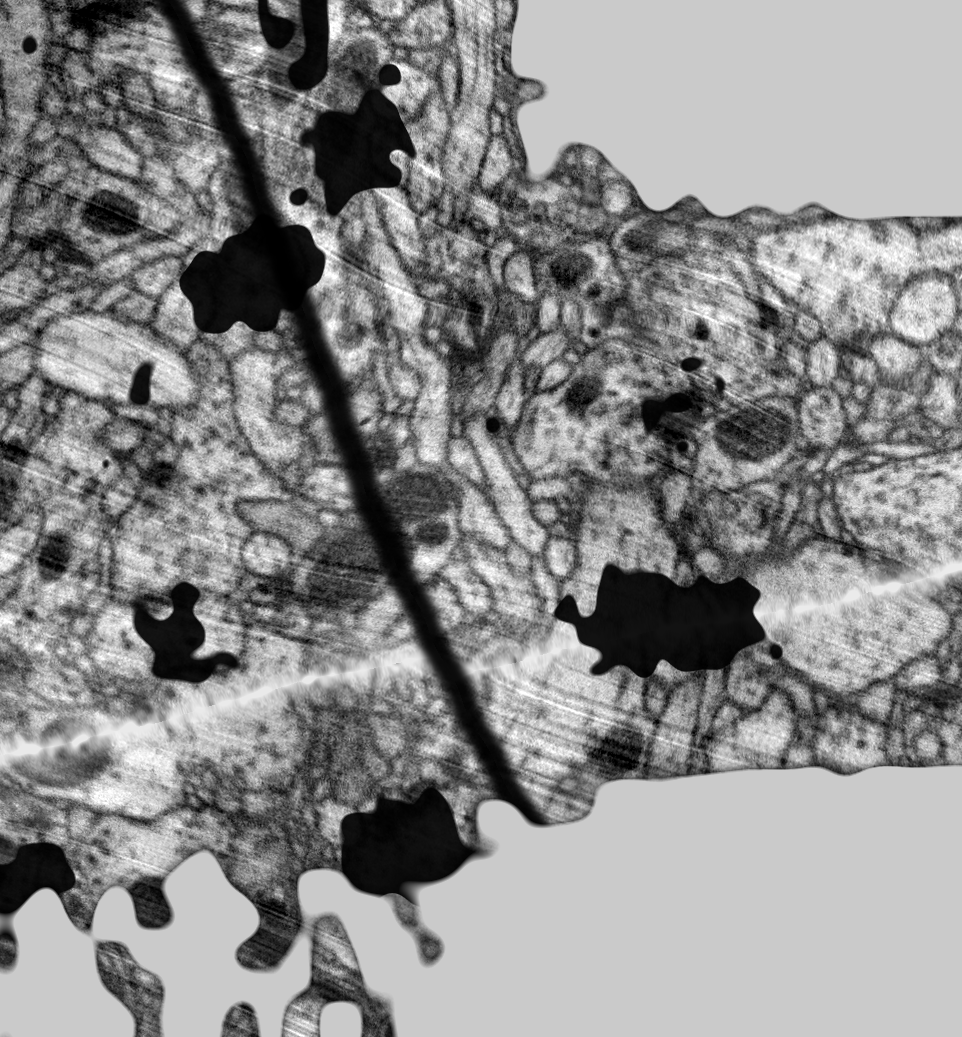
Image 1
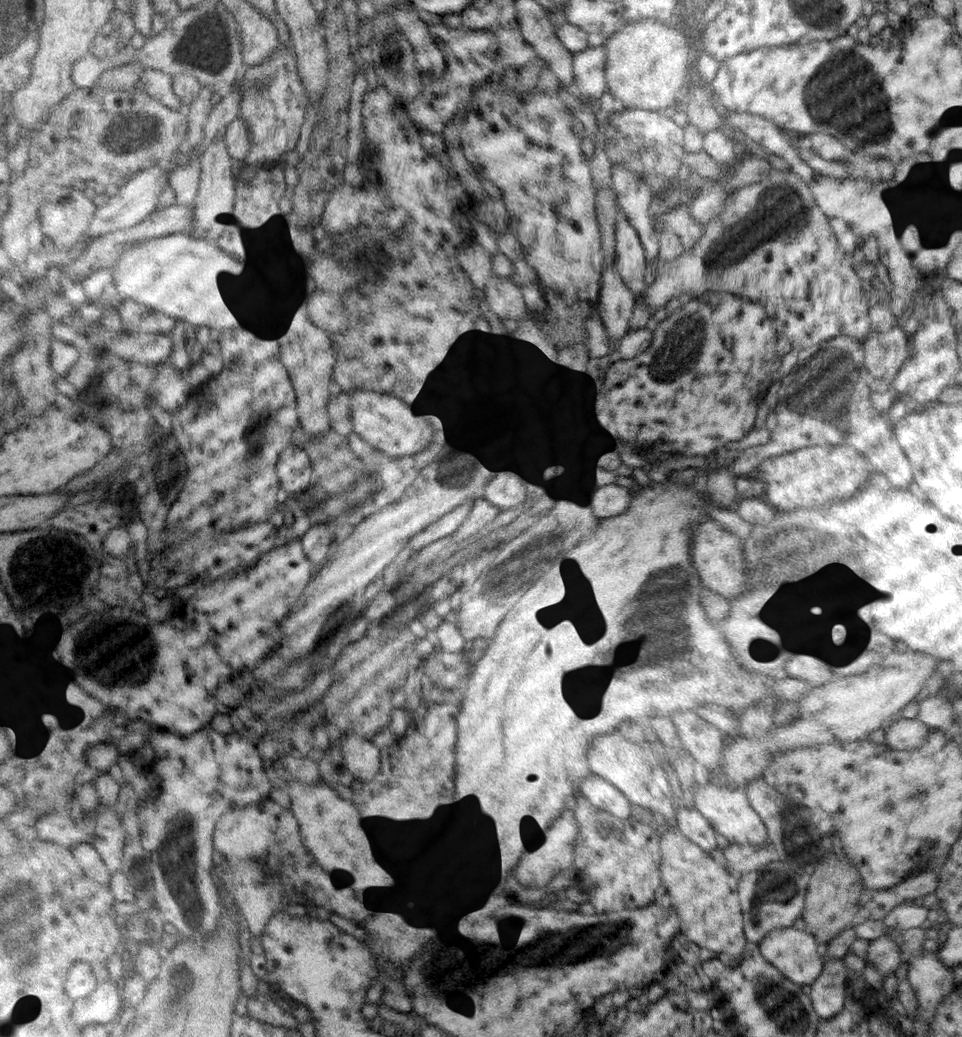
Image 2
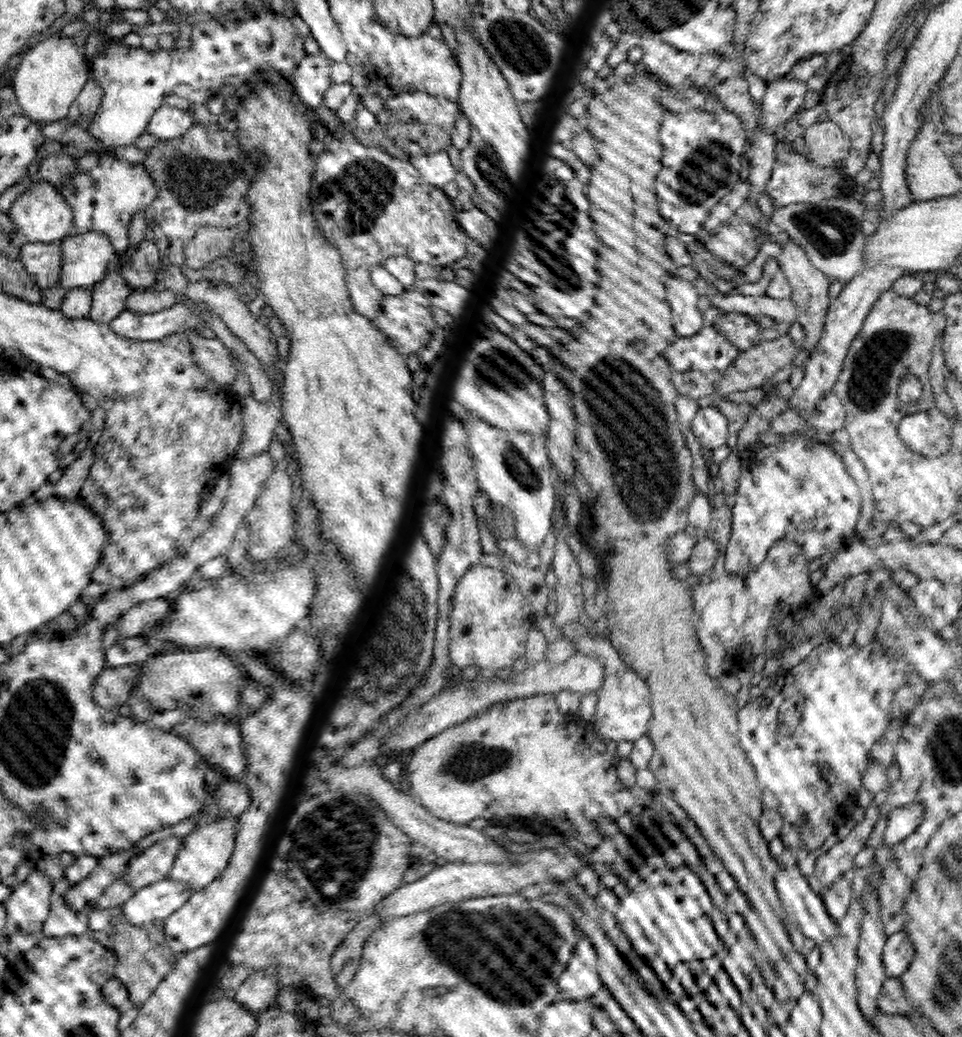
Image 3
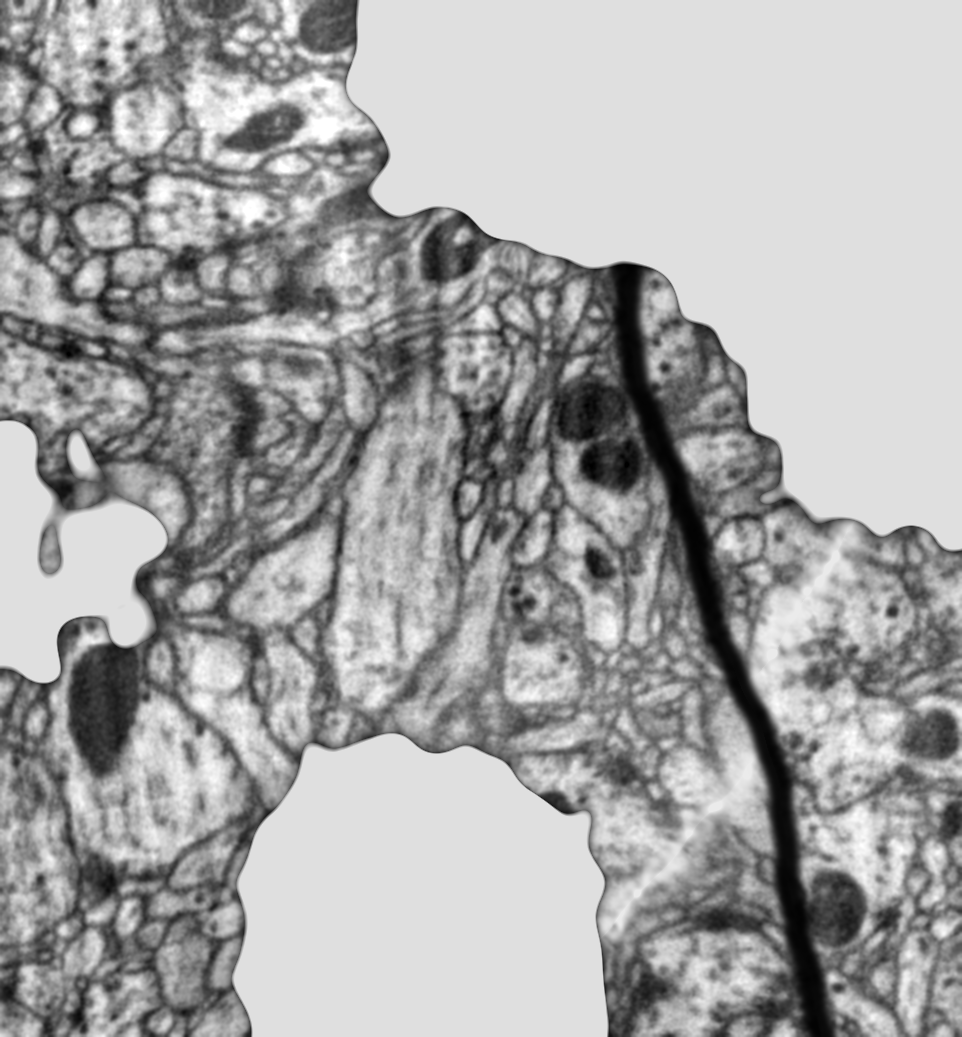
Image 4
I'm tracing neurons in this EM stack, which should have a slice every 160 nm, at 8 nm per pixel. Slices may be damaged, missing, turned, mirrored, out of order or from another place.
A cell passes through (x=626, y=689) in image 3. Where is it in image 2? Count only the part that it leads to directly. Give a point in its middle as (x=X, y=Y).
(x=362, y=760)

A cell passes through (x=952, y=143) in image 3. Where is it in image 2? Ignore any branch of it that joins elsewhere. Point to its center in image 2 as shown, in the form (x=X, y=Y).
(x=63, y=217)

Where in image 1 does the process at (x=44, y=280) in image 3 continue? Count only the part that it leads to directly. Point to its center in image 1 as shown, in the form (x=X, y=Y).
(x=939, y=402)

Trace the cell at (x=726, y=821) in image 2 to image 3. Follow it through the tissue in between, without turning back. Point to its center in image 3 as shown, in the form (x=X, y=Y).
(x=204, y=857)

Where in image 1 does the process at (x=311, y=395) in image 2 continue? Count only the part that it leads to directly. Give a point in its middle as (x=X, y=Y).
(x=277, y=445)

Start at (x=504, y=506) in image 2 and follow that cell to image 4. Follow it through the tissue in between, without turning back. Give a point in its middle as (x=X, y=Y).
(x=536, y=538)

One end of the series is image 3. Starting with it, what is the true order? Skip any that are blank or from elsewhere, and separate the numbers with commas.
3, 4, 1, 2

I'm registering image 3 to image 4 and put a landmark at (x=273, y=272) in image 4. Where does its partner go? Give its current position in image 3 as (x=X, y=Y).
(x=175, y=250)

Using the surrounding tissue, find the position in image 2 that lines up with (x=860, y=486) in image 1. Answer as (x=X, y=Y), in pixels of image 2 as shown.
(x=927, y=434)

